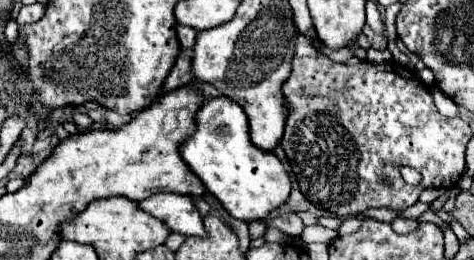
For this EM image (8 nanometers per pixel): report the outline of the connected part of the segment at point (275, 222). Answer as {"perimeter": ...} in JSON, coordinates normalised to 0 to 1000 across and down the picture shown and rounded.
{"perimeter":[[[614,819],[614,827],[597,827],[597,835],[584,835],[584,842],[572,842],[572,850],[559,850],[563,873],[584,873],[593,881],[601,904],[610,912],[631,912],[639,896],[639,850],[631,827]]]}

